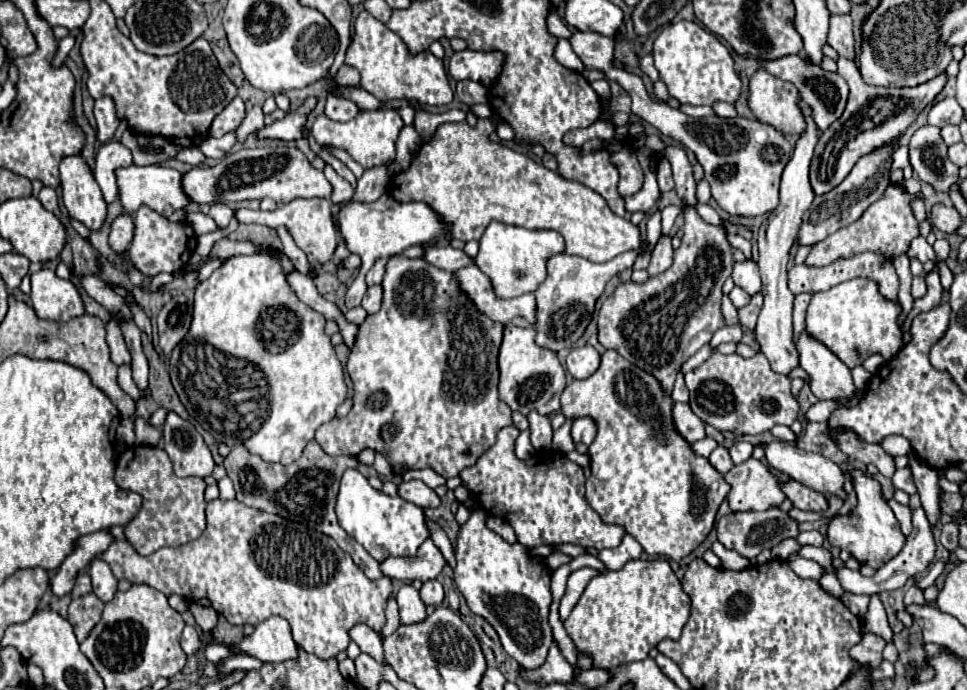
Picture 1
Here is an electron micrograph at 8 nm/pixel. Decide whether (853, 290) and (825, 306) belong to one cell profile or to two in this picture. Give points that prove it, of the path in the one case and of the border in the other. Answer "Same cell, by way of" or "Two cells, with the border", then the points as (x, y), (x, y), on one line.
Same cell, by way of (841, 309)

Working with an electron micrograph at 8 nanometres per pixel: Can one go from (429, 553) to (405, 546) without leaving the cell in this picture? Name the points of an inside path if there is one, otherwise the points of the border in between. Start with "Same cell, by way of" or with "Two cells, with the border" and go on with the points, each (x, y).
Two cells, with the border (379, 562), (387, 558), (415, 557), (420, 545), (430, 538)

